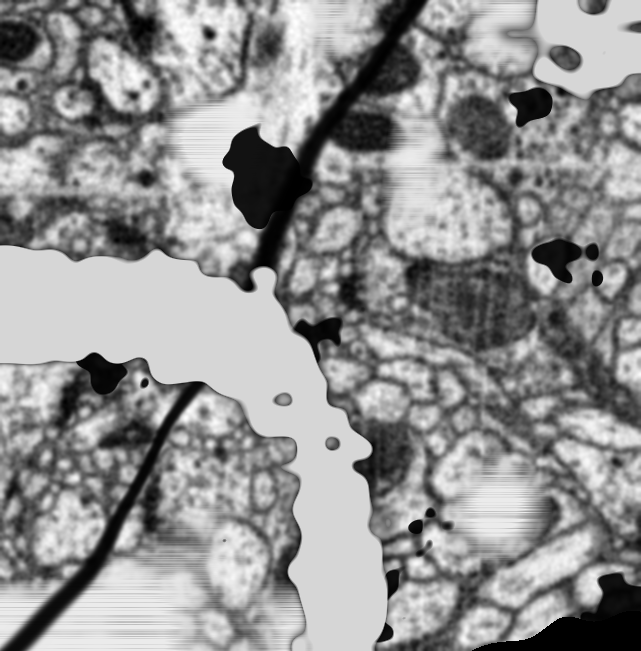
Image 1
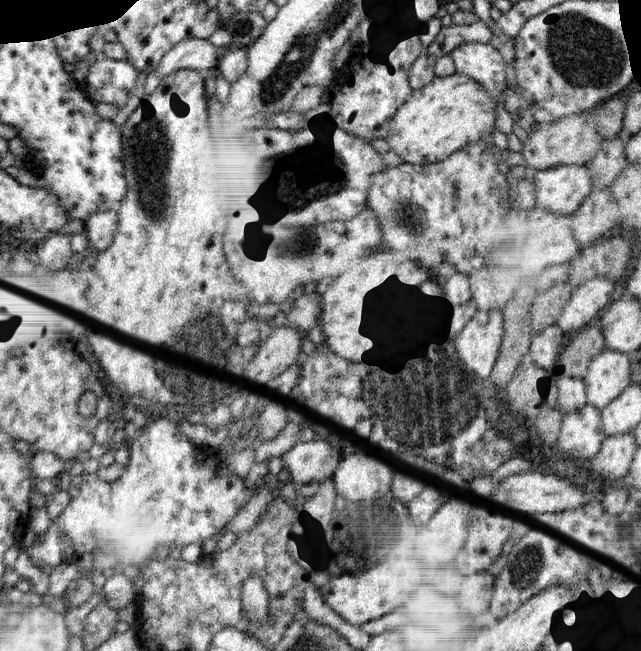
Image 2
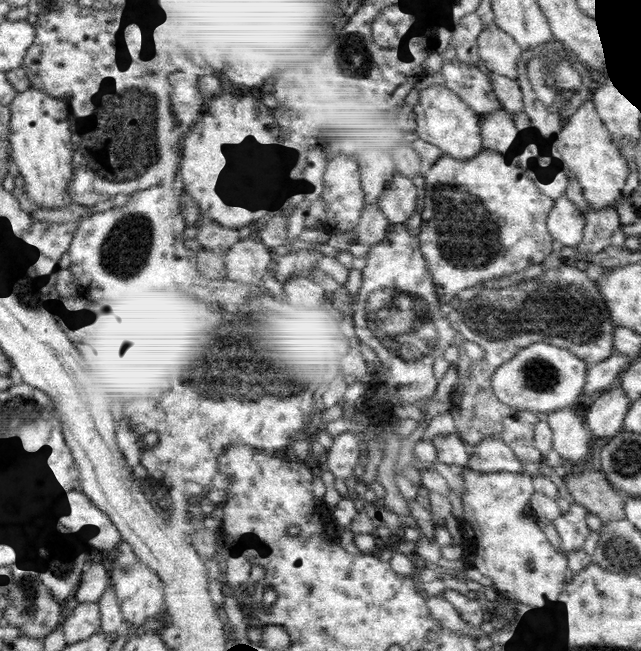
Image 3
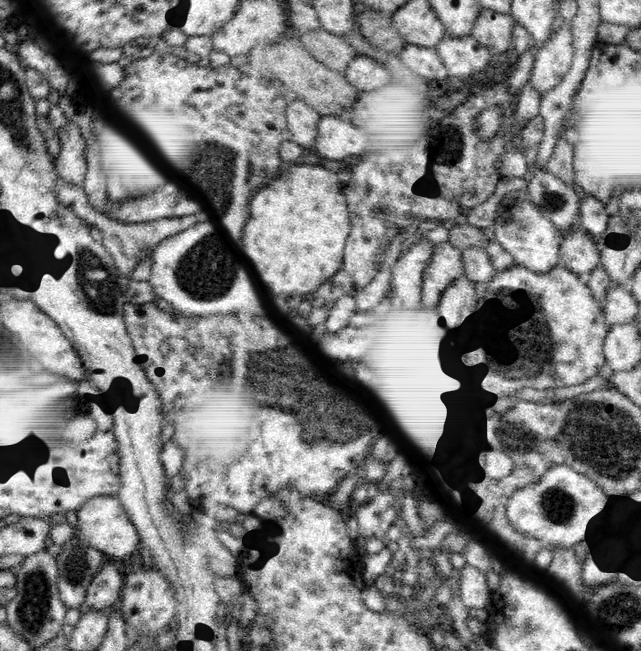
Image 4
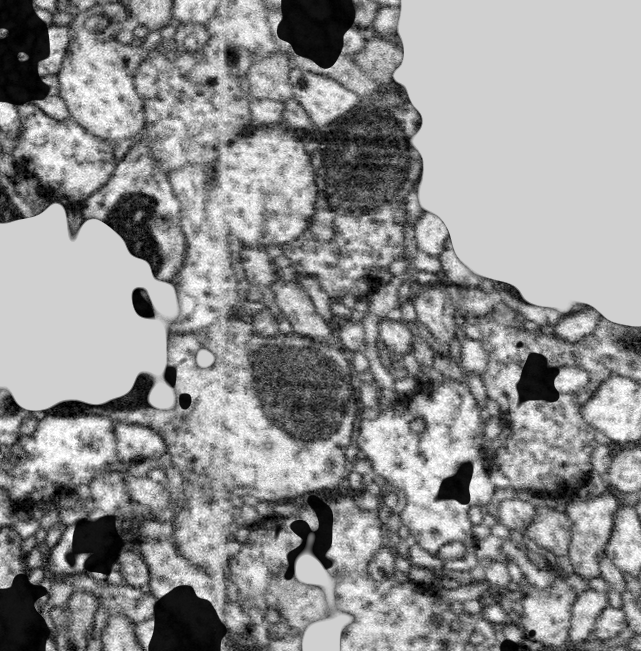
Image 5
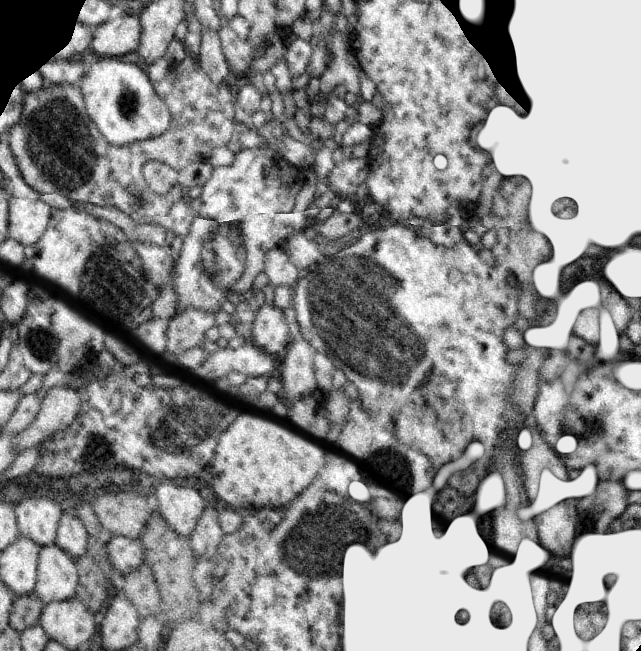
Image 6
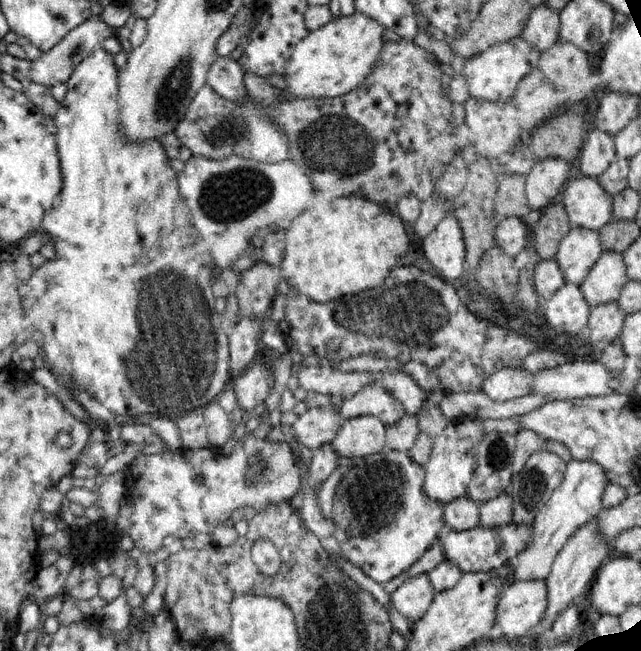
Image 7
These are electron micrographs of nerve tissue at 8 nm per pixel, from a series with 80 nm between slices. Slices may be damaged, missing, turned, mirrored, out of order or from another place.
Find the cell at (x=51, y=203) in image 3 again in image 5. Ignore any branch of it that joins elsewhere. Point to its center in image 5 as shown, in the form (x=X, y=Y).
(x=95, y=79)

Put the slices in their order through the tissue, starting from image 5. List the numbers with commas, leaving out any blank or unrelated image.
5, 2, 1, 7, 6, 4, 3

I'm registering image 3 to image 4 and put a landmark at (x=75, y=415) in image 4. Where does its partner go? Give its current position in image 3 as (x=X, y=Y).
(x=27, y=418)

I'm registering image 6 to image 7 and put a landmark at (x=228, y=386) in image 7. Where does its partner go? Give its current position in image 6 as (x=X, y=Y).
(x=291, y=311)

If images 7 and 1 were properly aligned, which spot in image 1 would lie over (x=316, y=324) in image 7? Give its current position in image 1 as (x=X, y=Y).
(x=390, y=279)

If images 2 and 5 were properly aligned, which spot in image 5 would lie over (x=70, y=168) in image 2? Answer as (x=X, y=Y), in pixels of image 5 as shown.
(x=75, y=467)

